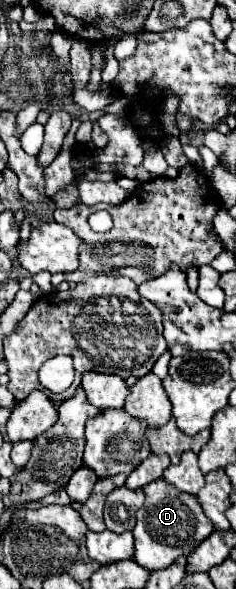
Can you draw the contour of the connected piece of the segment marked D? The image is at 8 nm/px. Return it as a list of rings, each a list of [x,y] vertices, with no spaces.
[[[157,479],[143,487],[145,503],[137,513],[137,525],[133,529],[135,535],[135,561],[153,571],[165,569],[175,561],[175,557],[187,557],[207,535],[213,531],[211,521],[201,511],[201,505],[195,495],[187,495],[185,491],[173,487],[171,483]]]

